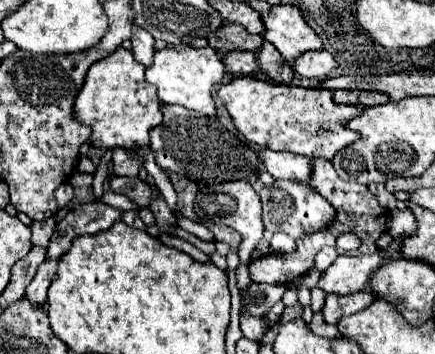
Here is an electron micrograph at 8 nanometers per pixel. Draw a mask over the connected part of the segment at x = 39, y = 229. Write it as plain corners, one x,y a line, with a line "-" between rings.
50,217
46,221
32,221
32,225
30,225
30,229
32,229
32,245
46,247
52,233
54,233
54,227
56,227
56,217

